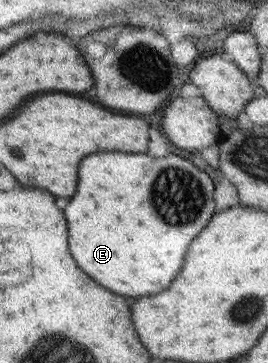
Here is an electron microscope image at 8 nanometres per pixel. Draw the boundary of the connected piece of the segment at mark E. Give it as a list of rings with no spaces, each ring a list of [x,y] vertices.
[[[100,152],[100,154],[86,156],[80,162],[80,168],[78,168],[78,192],[74,194],[70,204],[64,208],[64,216],[68,220],[68,246],[70,246],[70,254],[74,256],[76,264],[90,278],[94,278],[100,286],[106,286],[114,294],[120,294],[120,296],[124,294],[124,296],[134,296],[134,298],[158,294],[158,292],[166,290],[170,286],[170,282],[178,276],[178,272],[180,272],[180,268],[184,264],[184,254],[186,254],[190,242],[202,232],[206,222],[210,222],[210,218],[214,216],[212,194],[214,194],[212,178],[206,172],[202,172],[200,168],[196,168],[192,161],[180,158],[176,154],[170,154],[166,158],[154,158],[154,156],[148,156],[148,154],[124,154],[124,152]]]

